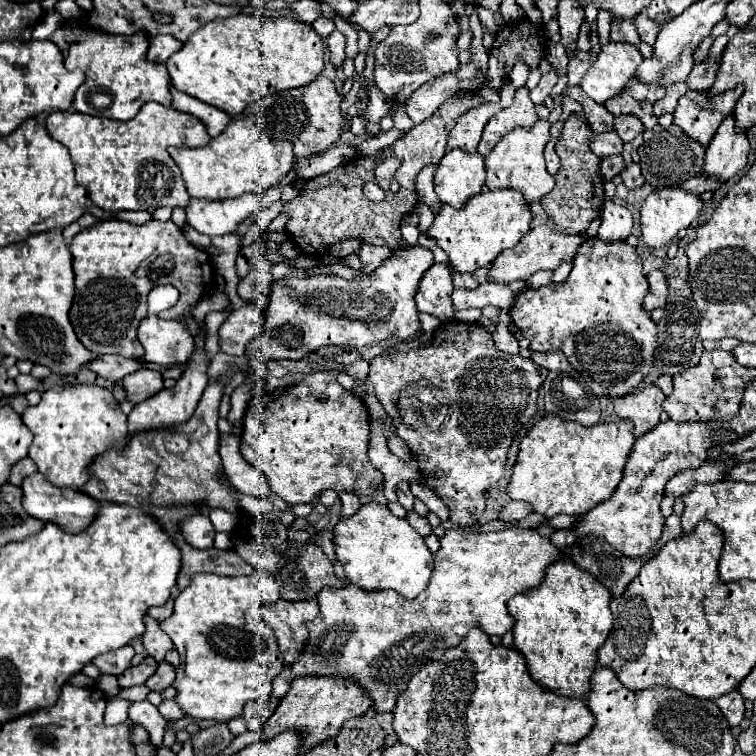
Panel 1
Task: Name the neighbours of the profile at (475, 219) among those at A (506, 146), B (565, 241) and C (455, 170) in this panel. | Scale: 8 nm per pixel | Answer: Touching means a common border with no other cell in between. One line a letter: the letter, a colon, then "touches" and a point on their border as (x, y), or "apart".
A: touches (512, 189)
B: touches (509, 248)
C: touches (465, 203)

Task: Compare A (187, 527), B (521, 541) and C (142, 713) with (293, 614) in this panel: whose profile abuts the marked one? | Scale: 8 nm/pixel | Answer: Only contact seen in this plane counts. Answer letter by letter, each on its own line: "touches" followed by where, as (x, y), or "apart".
A: apart
B: touches (308, 633)
C: apart

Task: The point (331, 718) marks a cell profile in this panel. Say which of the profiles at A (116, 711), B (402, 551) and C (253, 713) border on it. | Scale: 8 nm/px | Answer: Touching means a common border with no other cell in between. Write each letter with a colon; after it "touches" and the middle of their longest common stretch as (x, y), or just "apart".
A: apart
B: apart
C: touches (266, 722)

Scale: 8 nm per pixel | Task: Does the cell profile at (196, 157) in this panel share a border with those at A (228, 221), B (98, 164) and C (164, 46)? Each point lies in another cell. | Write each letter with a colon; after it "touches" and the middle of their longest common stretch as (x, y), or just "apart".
A: touches (211, 201)
B: touches (178, 166)
C: apart

